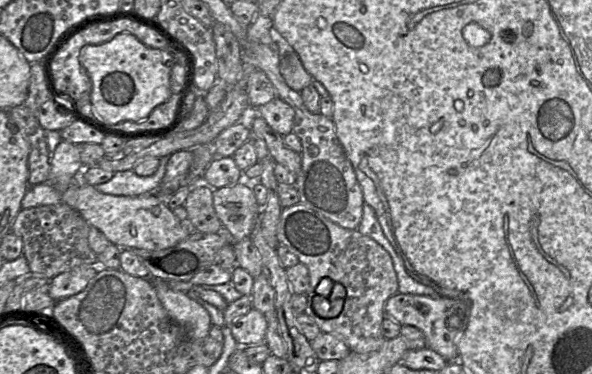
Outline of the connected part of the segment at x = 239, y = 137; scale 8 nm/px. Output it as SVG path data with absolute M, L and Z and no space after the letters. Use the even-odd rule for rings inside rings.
M249 106L243 113L240 122L222 131L213 142L217 157L233 157L235 151L248 141L251 123L258 115L258 109Z

